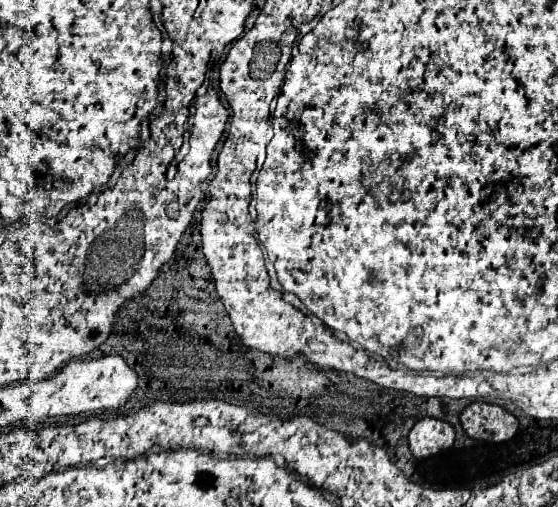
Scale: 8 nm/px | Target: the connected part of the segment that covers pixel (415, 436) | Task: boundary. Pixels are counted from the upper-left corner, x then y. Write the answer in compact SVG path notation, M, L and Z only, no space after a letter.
M422 418L410 430L408 442L410 442L410 452L418 460L426 460L430 456L436 456L436 454L452 448L454 428L444 420Z

